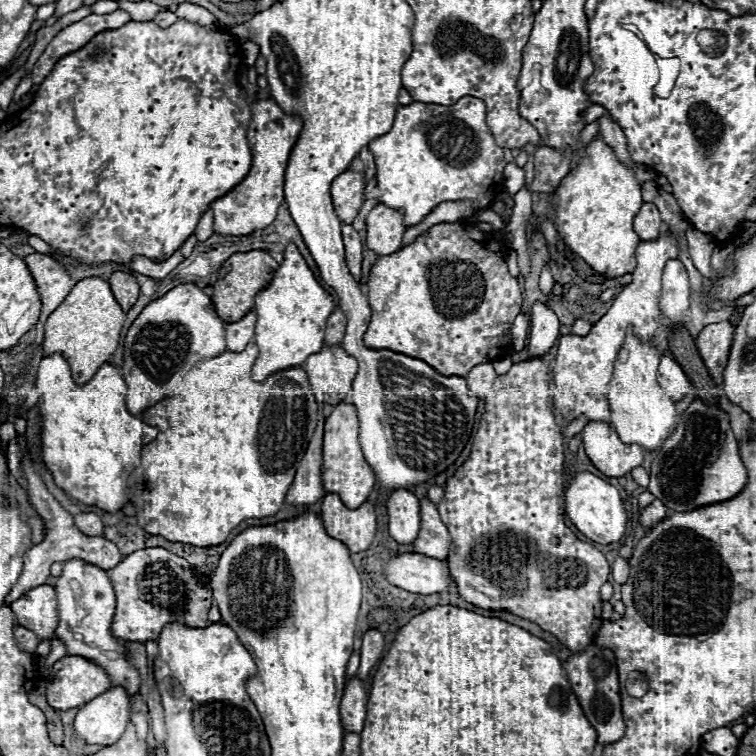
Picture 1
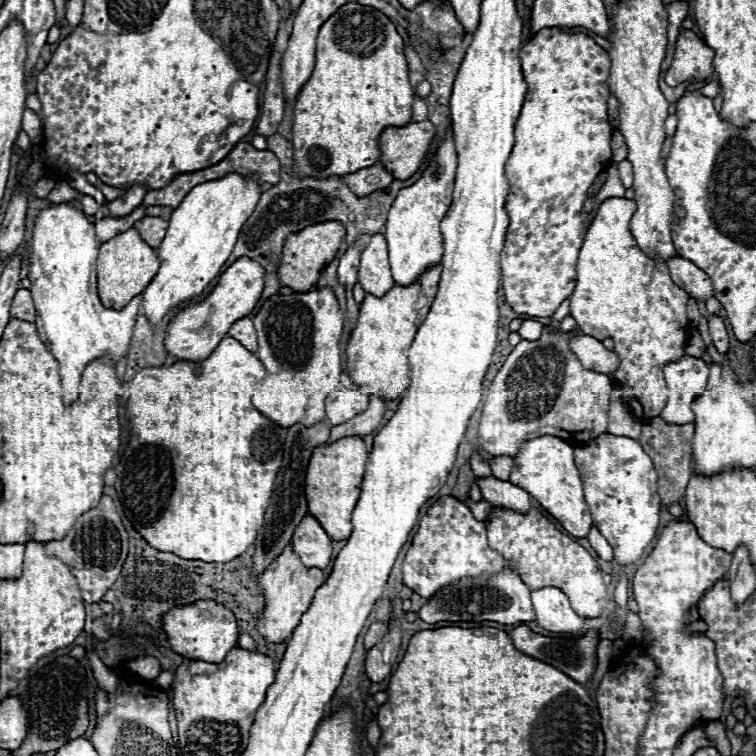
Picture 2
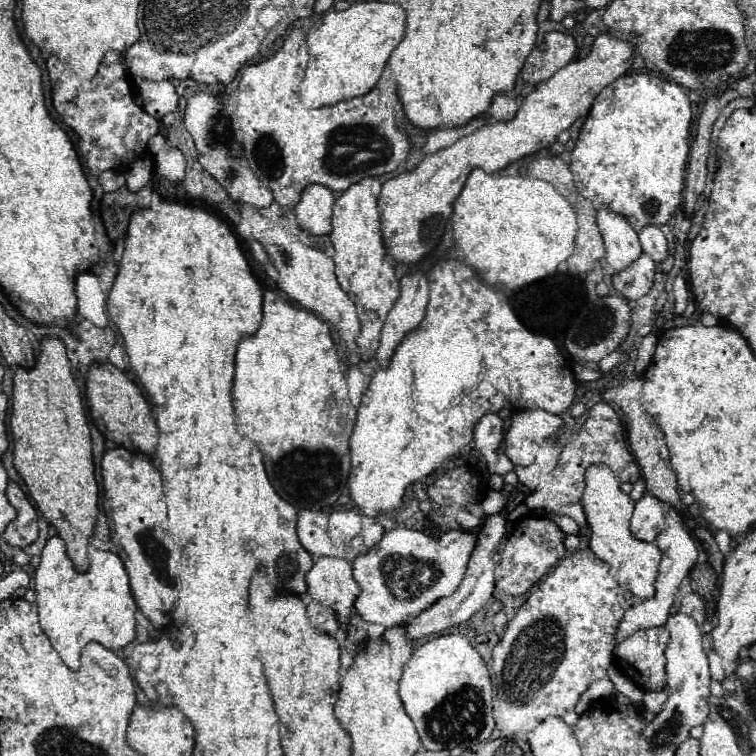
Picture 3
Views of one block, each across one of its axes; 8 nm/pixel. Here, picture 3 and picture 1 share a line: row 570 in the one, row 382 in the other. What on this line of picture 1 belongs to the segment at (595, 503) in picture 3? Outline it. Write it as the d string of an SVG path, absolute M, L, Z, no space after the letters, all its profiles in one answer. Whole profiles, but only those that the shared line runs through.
M628 332L616 364L614 378L606 390L606 398L612 410L612 426L626 444L638 444L644 450L658 450L676 432L680 412L676 410L676 400L664 394L656 382L660 352L652 344L642 344L632 332Z

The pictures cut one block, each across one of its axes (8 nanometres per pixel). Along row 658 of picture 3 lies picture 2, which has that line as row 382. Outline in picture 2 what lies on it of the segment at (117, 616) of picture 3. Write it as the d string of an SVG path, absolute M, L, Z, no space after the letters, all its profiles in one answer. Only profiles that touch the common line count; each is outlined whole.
M70 202L52 204L36 214L28 244L30 292L36 304L38 334L60 364L64 404L72 404L78 398L82 370L90 360L104 354L112 360L126 356L142 302L142 296L138 296L122 310L102 306L96 290L98 248L100 244L92 218Z

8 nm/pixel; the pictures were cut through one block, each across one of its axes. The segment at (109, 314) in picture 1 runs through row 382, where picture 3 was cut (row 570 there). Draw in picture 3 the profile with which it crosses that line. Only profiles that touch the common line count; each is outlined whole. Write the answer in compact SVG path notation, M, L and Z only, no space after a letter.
M44 338L36 366L14 368L10 428L14 434L14 466L29 496L44 520L56 526L56 534L66 542L74 568L86 572L90 536L100 514L100 488L96 482L88 416L70 366L66 346L58 338Z

